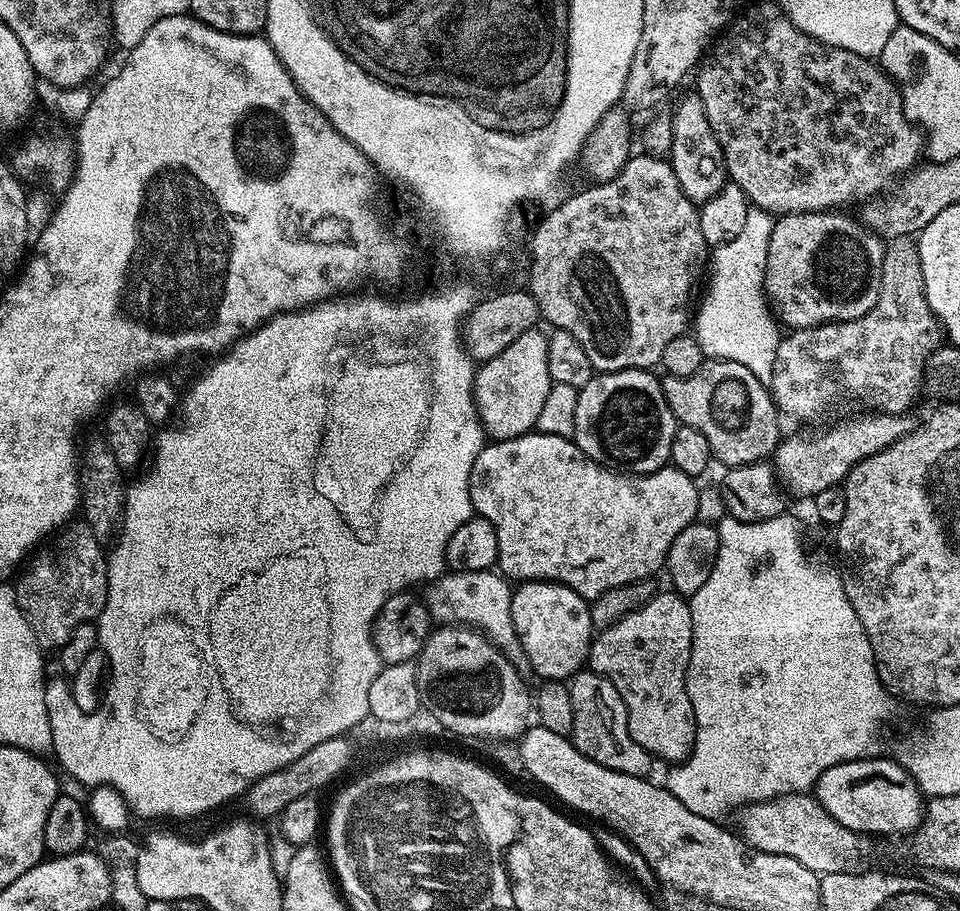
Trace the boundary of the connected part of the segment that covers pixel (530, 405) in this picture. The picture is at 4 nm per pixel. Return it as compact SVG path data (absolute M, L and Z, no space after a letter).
M533 330L510 342L502 354L483 361L476 371L476 412L484 423L487 435L493 441L525 436L535 429L538 414L552 389L550 362L546 362L548 336Z

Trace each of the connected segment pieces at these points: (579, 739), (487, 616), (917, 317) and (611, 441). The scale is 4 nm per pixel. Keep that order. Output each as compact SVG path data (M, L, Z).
M591 670L577 672L571 677L568 689L570 702L574 706L574 722L570 733L574 747L594 762L598 762L598 766L606 766L622 774L647 777L648 767L654 764L654 760L645 748L638 746L638 742L630 738L626 706L618 690L614 690L614 686L606 677Z
M449 571L440 579L431 581L428 590L426 603L433 621L444 626L467 626L484 633L508 659L510 666L514 666L514 670L520 668L520 674L524 672L524 664L530 664L530 658L526 658L526 650L522 650L522 642L518 642L518 630L514 630L514 618L510 614L514 588L499 571Z
M908 238L893 239L884 250L878 302L866 315L857 320L820 324L816 328L798 328L781 339L774 358L772 399L785 417L793 416L796 420L812 420L843 400L861 400L869 409L882 412L908 412L920 392L924 363L937 343L936 332L938 336L938 321L926 302L916 245Z
M627 368L621 372L601 372L578 391L578 414L574 414L576 445L592 460L597 460L613 470L629 474L656 472L670 461L670 442L674 442L674 430L678 426L676 415L664 397L663 383L656 380L655 371Z

